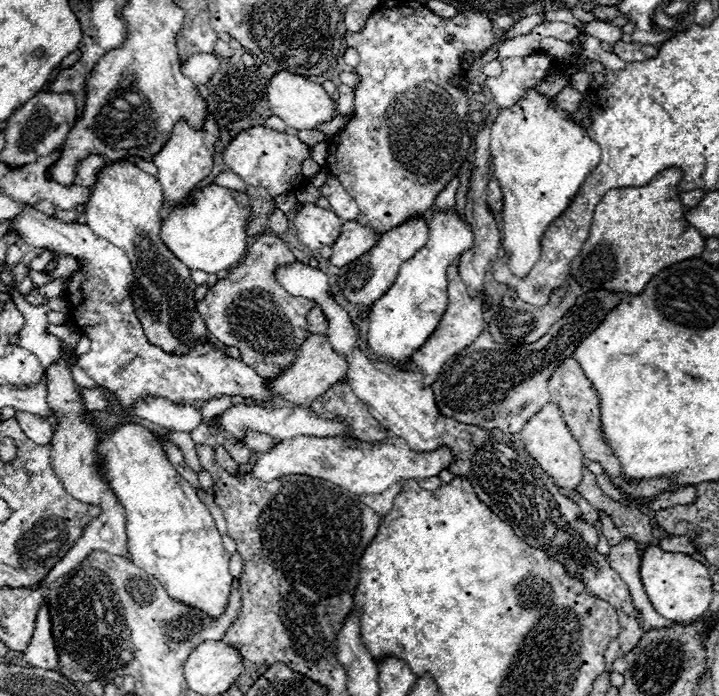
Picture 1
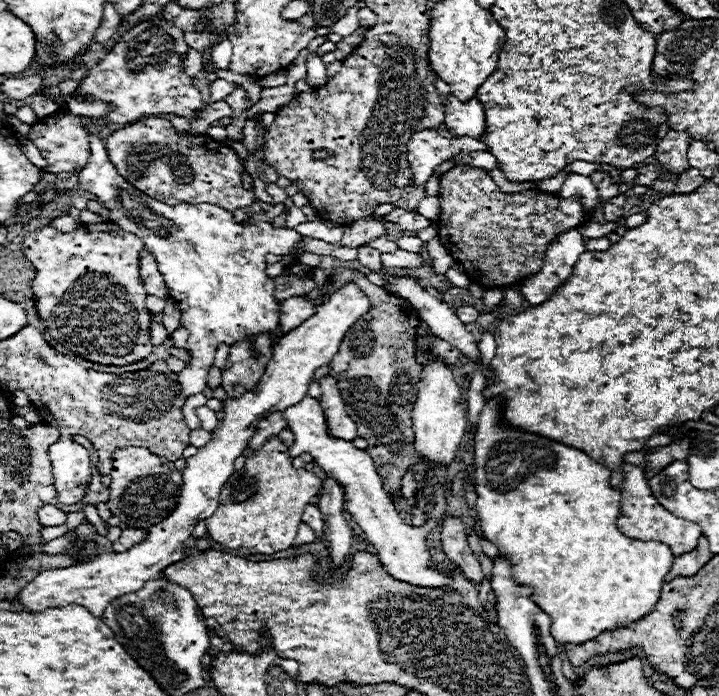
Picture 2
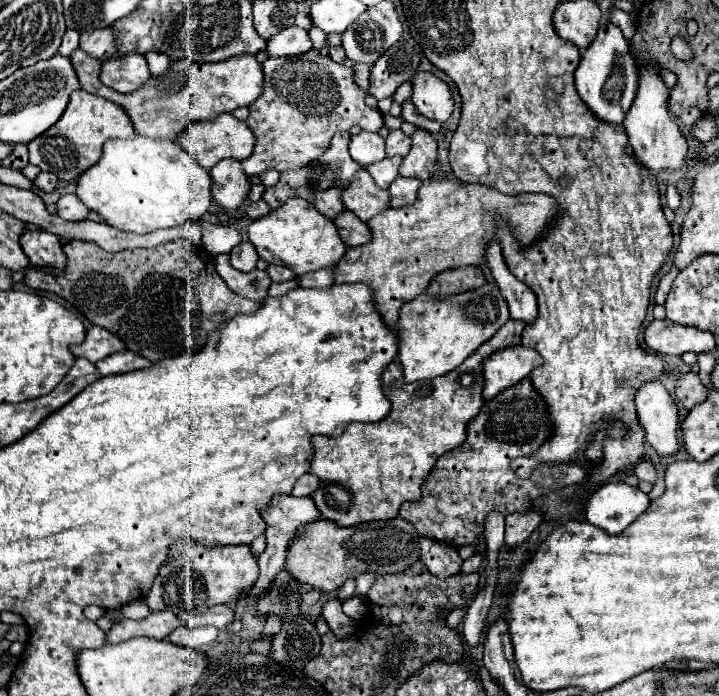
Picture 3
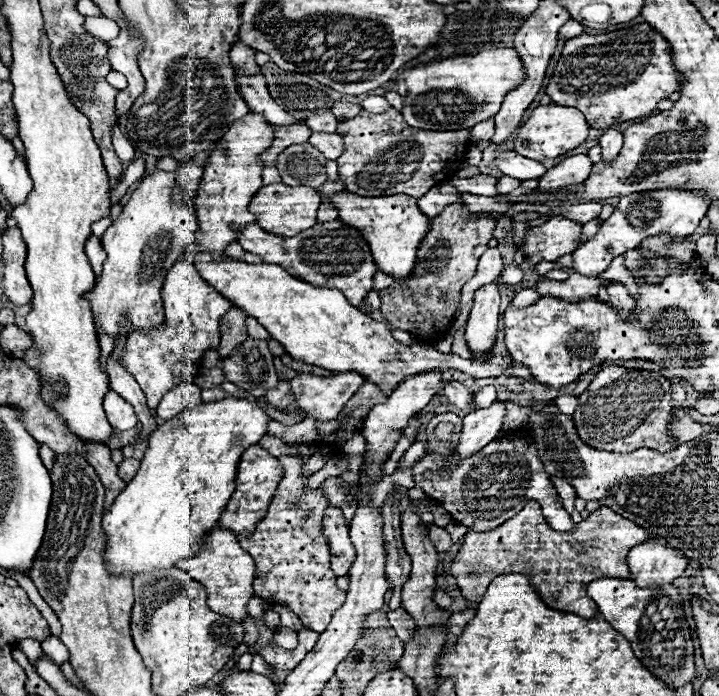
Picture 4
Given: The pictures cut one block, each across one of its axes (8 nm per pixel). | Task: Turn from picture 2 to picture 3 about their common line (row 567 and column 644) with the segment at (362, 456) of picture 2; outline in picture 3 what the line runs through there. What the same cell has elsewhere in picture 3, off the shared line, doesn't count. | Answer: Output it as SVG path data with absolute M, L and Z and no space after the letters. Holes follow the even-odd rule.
M650 380L636 394L638 422L660 456L678 452L678 406L660 380Z

